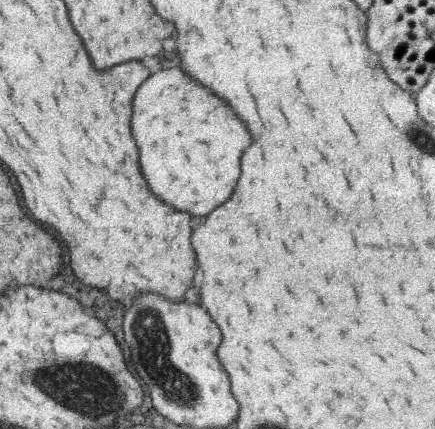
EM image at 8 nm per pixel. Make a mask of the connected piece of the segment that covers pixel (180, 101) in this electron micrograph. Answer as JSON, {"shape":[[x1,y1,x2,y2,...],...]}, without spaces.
{"shape":[[178,68,156,72,138,88,132,104,132,136,140,152,140,170,148,188,162,202,192,216,206,216,230,198,238,182,240,156,250,146,250,132,234,112]]}

